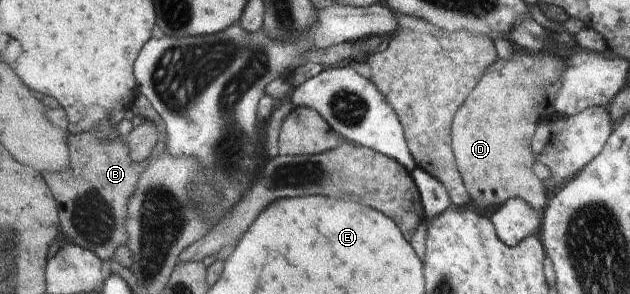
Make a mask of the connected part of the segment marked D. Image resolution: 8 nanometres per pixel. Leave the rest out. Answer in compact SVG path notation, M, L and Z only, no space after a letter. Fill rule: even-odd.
M514 48L509 61L497 58L482 74L483 80L479 80L479 88L475 88L471 100L467 100L467 104L463 104L463 108L459 110L459 116L455 116L455 132L452 138L454 153L472 200L479 208L499 206L513 197L523 199L536 209L543 209L546 205L544 187L529 168L534 157L533 152L529 152L529 138L533 138L539 120L548 120L555 115L553 100L565 58L551 57L549 54L551 52L546 50L541 53L527 53Z

